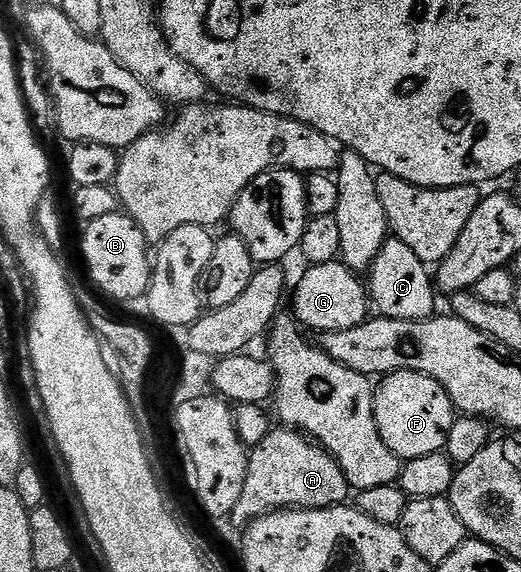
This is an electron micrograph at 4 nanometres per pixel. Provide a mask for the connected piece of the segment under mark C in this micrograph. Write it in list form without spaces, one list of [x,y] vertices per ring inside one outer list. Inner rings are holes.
[[[388,238],[381,246],[377,258],[371,263],[369,269],[369,296],[379,307],[379,316],[388,316],[398,320],[428,320],[436,315],[435,296],[437,288],[433,283],[433,276],[429,273],[428,265],[424,264],[405,242]]]

